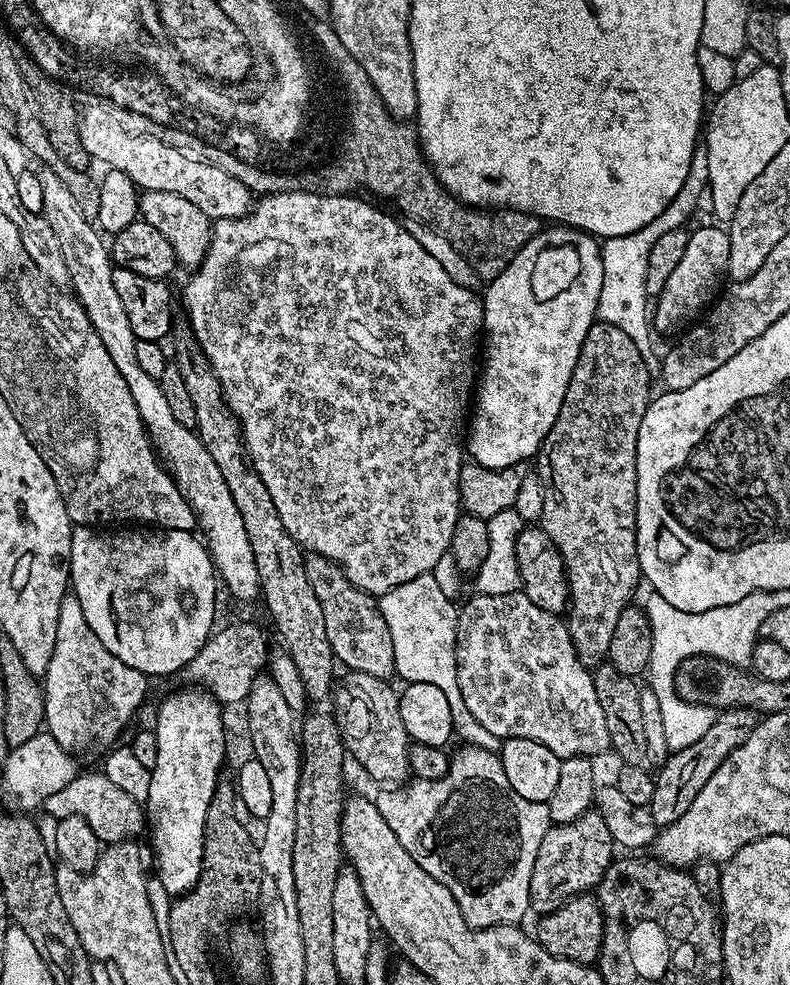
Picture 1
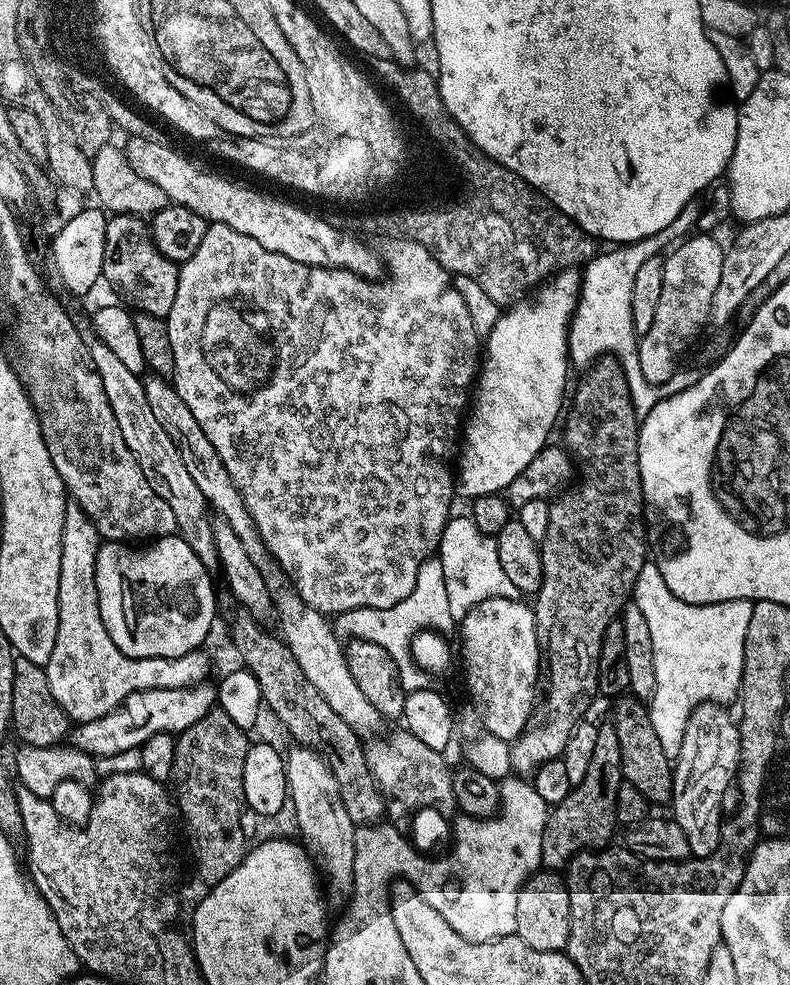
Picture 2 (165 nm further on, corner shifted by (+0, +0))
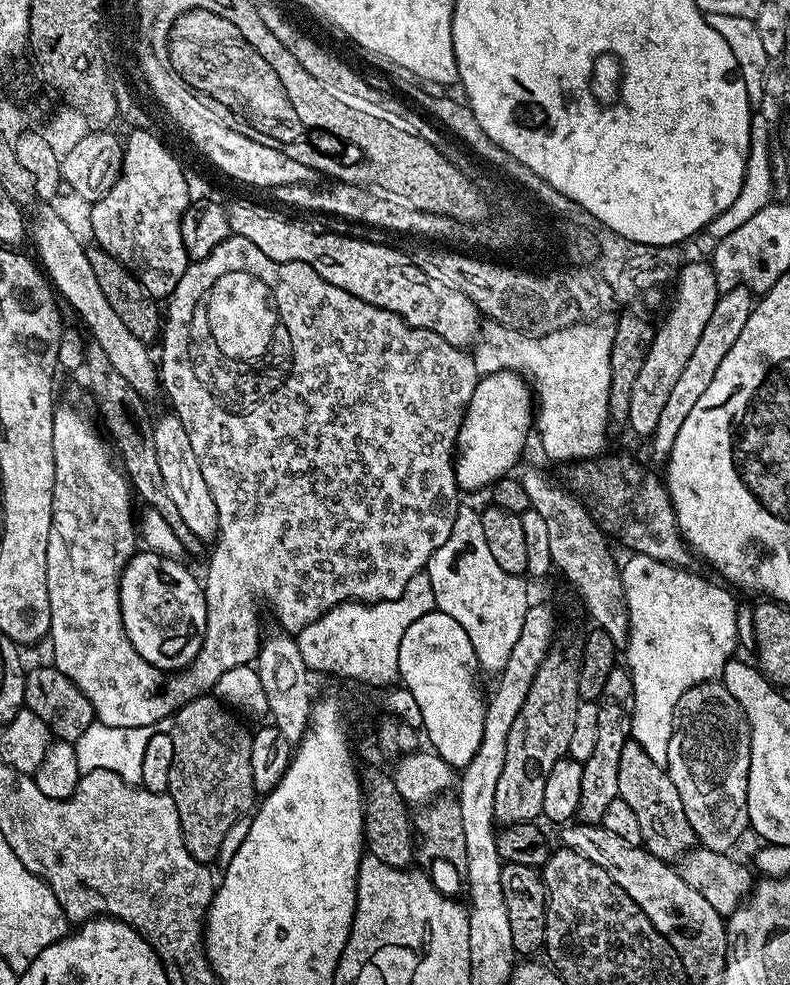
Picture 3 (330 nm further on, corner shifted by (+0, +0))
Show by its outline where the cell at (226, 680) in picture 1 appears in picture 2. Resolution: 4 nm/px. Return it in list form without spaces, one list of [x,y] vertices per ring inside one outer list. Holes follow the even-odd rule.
[[[205,682],[193,684],[190,688],[165,686],[151,688],[145,692],[135,692],[125,698],[124,703],[113,712],[77,723],[70,732],[71,747],[85,752],[87,756],[99,758],[122,754],[122,750],[139,748],[146,742],[146,738],[151,738],[154,734],[163,732],[179,734],[194,726],[198,718],[202,718],[217,707],[216,690],[215,683]]]

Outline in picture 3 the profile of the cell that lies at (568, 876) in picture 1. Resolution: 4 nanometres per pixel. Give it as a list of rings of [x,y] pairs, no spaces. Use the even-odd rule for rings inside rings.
[[[616,666],[602,689],[598,701],[598,739],[594,754],[583,761],[582,790],[579,819],[586,824],[599,824],[606,806],[620,795],[618,790],[618,762],[622,758],[622,746],[632,734],[632,711],[634,710],[634,682],[627,667]]]

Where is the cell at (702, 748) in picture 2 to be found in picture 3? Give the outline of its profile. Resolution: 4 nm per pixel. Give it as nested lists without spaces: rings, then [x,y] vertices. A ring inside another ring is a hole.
[[[720,682],[699,684],[682,698],[676,707],[676,723],[670,738],[669,758],[666,765],[668,776],[678,786],[678,798],[682,798],[682,807],[686,809],[686,818],[690,818],[690,826],[694,830],[699,847],[709,848],[715,852],[731,853],[732,847],[740,840],[740,835],[749,831],[747,810],[744,806],[736,809],[736,792],[747,786],[747,776],[750,770],[751,732],[742,707],[734,700],[729,690]]]

